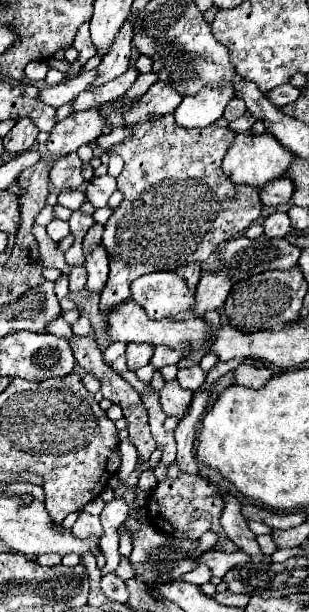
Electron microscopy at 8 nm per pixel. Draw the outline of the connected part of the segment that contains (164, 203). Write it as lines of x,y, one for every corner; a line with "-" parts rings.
164,115
164,119
154,119
154,123
142,123
142,127
134,127
132,139
112,147
112,153
124,159
124,169
116,179
124,201
114,209
102,237
102,245
106,245
108,239
106,253
110,259
108,283
100,295
100,311
104,321
108,319
110,311
114,311
124,301
130,301
130,283
134,279
150,271
174,271
182,263
202,263
224,241
248,229
260,217
262,201
258,191
230,183
222,171
222,159
234,141
234,135
236,133
232,133
228,127
218,127
216,123
204,129
184,129
178,127
174,115

